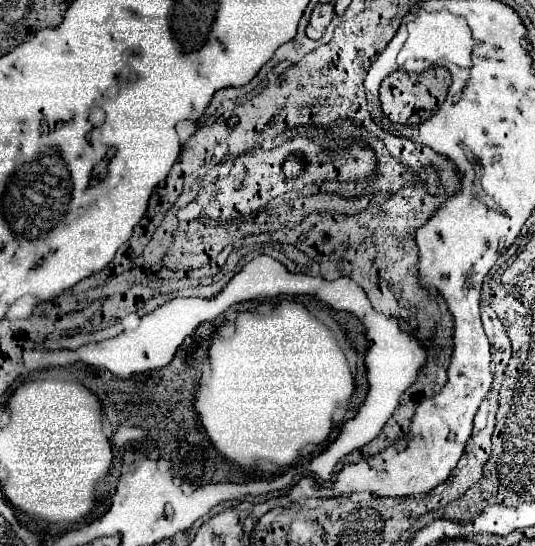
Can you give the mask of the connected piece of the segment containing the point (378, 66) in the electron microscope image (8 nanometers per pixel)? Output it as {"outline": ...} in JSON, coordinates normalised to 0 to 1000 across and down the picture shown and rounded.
{"outline":[[[748,57],[729,75],[729,82],[718,90],[718,97],[695,115],[695,123],[684,137],[684,148],[680,148],[680,152],[688,152],[688,159],[707,159],[707,148],[714,148],[721,137],[729,137],[733,130],[744,126],[744,115],[740,115],[744,82],[755,82],[755,60],[748,60]]]}

